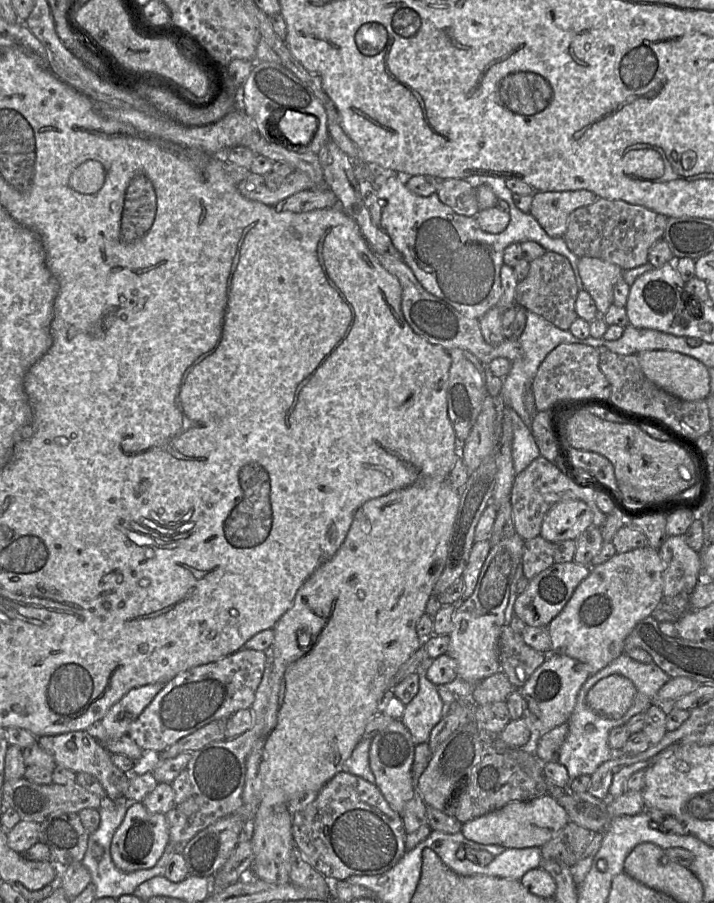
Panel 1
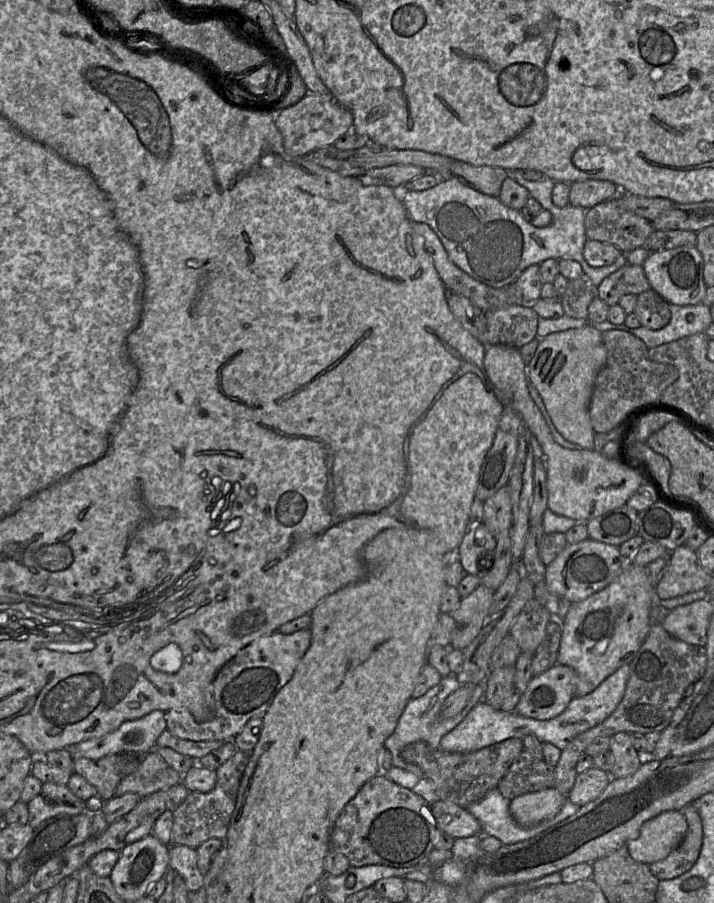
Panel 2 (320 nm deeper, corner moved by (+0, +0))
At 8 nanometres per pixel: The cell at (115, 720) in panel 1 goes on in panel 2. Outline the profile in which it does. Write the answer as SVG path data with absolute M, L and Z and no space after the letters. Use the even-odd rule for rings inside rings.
M154 710L143 717L122 723L116 730L98 737L82 741L70 749L74 757L98 759L109 754L145 755L156 746L156 740L166 730L164 712Z

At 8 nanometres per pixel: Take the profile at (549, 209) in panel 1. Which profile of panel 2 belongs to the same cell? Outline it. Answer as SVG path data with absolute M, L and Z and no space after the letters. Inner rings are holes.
M584 180L570 184L569 205L584 210L619 195L620 188L607 180Z

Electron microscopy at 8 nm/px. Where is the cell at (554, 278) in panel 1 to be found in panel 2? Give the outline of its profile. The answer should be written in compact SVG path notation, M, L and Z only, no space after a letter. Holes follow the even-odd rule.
M585 273L579 278L569 280L561 296L564 315L587 320L588 306L595 297L597 297L597 287Z

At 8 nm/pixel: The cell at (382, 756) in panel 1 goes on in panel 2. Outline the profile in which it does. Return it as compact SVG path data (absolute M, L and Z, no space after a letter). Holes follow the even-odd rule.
M443 800L430 804L429 808L431 818L442 833L455 839L481 834L479 821L466 808Z

